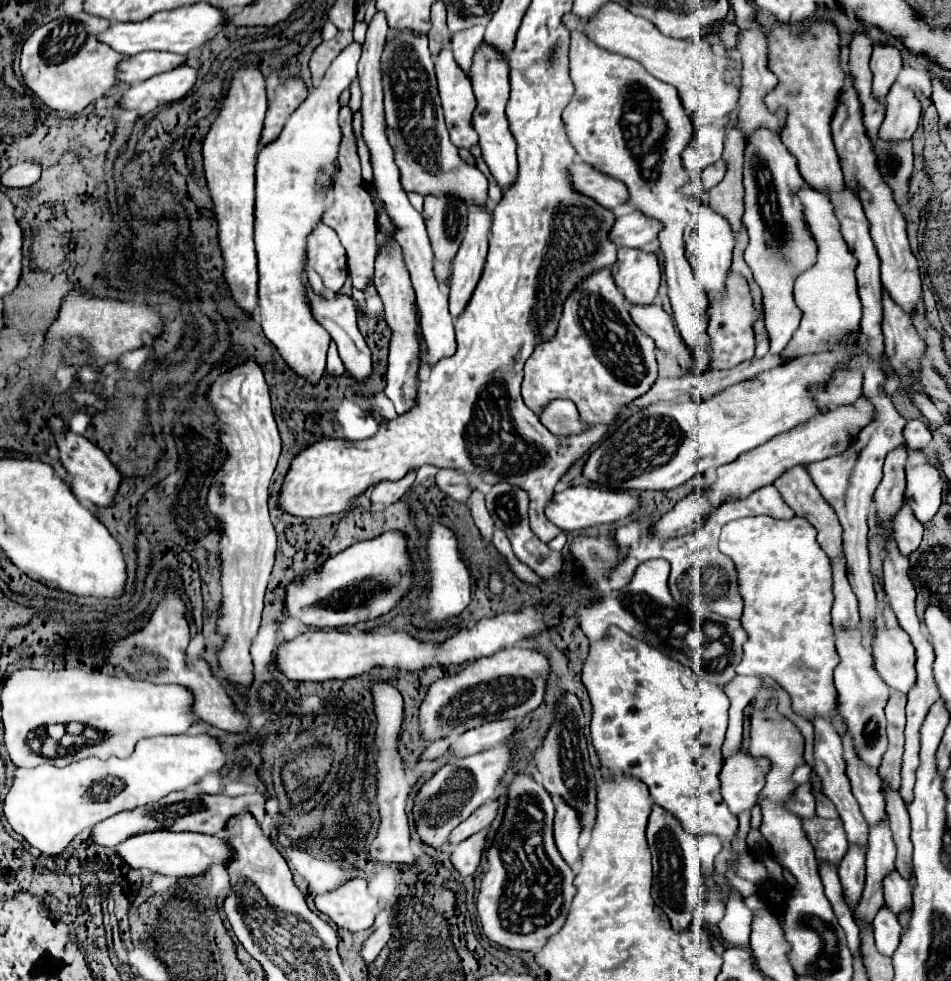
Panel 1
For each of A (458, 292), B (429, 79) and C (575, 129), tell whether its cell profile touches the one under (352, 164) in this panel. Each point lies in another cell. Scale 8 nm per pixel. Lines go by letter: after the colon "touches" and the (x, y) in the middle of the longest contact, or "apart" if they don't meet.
A: apart
B: apart
C: apart

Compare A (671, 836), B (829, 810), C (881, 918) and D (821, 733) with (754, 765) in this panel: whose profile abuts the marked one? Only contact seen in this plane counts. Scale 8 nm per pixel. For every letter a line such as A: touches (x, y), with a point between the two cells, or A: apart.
A: apart
B: apart
C: apart
D: apart

